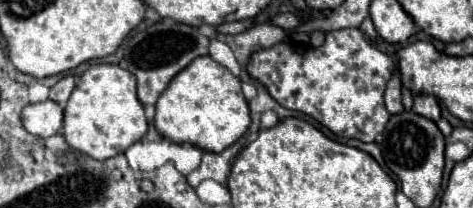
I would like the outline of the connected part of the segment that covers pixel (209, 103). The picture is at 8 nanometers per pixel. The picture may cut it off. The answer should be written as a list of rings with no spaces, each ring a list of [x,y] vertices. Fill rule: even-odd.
[[[210,55],[198,57],[170,81],[168,89],[156,101],[154,125],[162,137],[174,143],[190,143],[210,153],[224,151],[250,127],[248,101],[242,95],[240,79]]]

